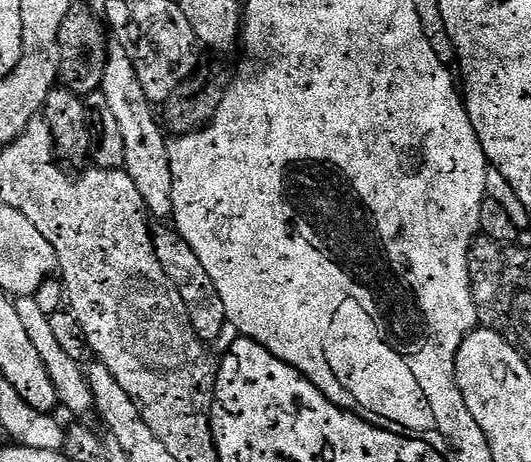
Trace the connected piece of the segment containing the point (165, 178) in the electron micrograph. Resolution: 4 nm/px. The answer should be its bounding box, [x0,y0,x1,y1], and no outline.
[100,43,174,218]

